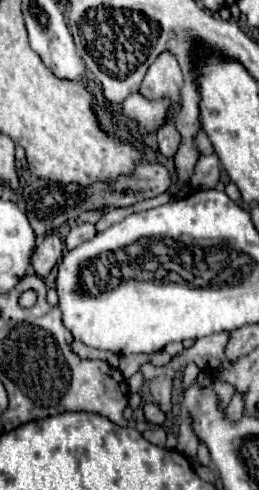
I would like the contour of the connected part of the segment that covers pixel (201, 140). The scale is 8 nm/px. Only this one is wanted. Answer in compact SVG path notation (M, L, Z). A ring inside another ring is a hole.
M202 128L198 130L198 134L196 134L194 142L196 142L196 148L198 148L198 152L200 152L200 154L212 154L212 152L214 152L212 142L210 142L210 138L206 136L206 132L204 132Z

